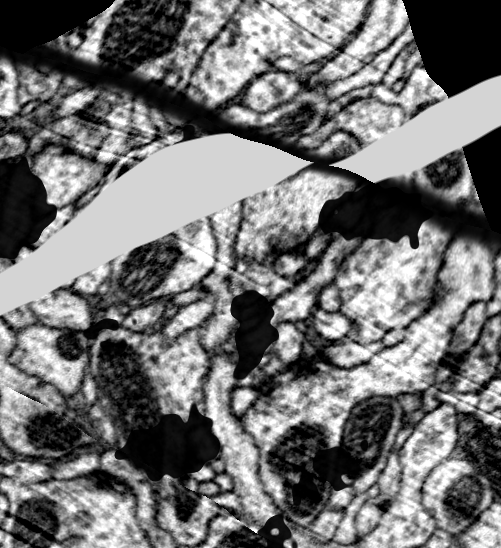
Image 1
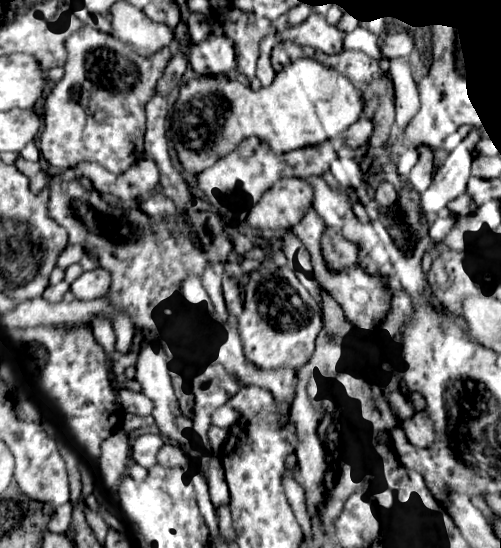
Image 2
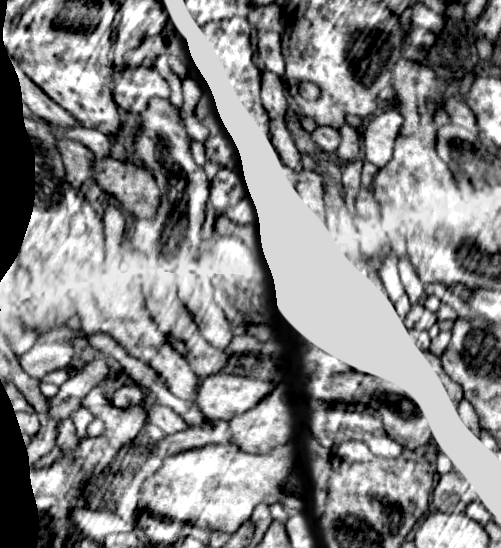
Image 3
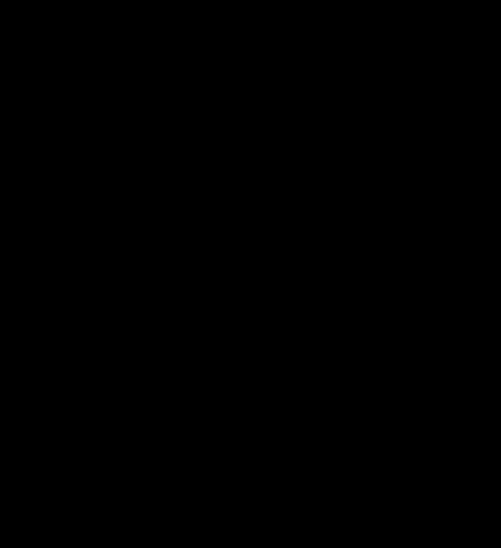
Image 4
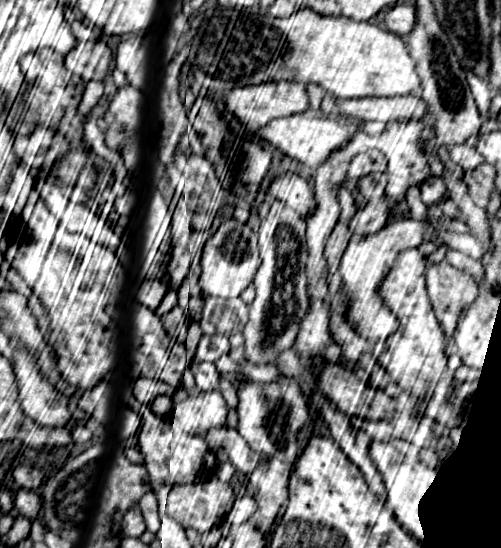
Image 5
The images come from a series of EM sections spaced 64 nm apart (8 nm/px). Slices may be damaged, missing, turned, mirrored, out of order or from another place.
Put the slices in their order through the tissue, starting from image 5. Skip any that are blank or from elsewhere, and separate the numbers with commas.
5, 3, 2, 1

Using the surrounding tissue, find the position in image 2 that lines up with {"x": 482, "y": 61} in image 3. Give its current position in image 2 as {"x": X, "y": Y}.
{"x": 61, "y": 523}

